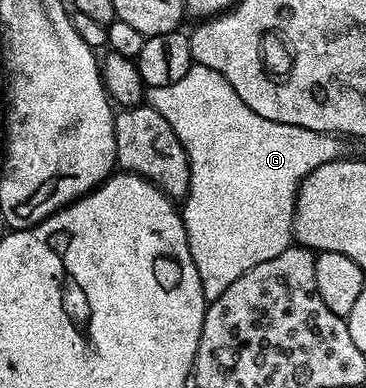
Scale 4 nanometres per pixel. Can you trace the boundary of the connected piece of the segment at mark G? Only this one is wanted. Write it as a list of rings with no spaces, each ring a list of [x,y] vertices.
[[[191,64],[189,71],[178,82],[168,83],[168,87],[149,87],[145,90],[144,97],[153,109],[160,111],[160,115],[168,119],[168,127],[176,131],[176,139],[180,139],[188,155],[190,189],[181,202],[180,212],[184,231],[188,235],[188,251],[192,251],[192,263],[196,263],[196,275],[200,275],[200,287],[207,302],[214,301],[220,295],[224,295],[224,291],[228,291],[228,287],[232,287],[232,283],[236,283],[236,279],[240,279],[244,271],[252,271],[252,267],[260,267],[260,263],[268,263],[268,259],[276,259],[276,255],[290,248],[294,236],[294,204],[298,198],[298,186],[306,177],[314,174],[316,167],[329,161],[337,161],[343,156],[343,138],[333,133],[308,131],[308,127],[298,127],[292,123],[272,123],[272,119],[264,119],[264,115],[252,111],[252,107],[248,107],[248,103],[244,103],[244,99],[240,99],[240,95],[232,91],[232,83],[228,83],[228,79],[220,75],[220,71],[212,71],[210,65]]]

